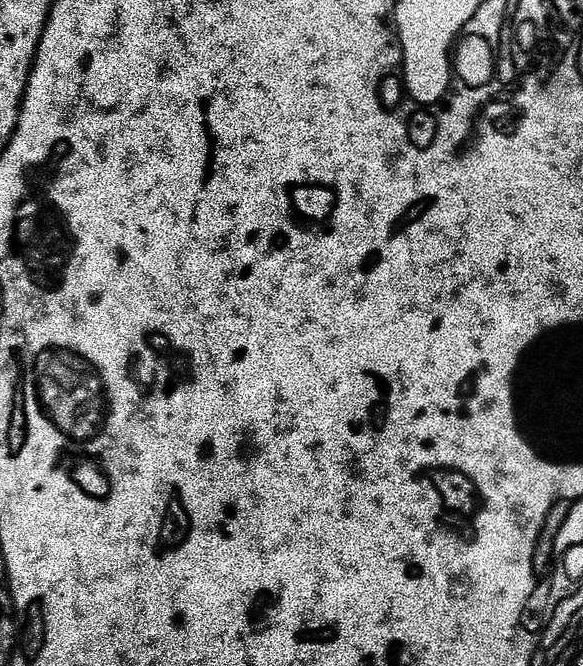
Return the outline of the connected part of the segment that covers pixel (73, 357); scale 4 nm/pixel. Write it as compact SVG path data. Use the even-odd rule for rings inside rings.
M48 344L48 348L40 348L40 352L24 364L24 404L32 404L32 408L40 412L40 420L60 436L60 468L64 468L64 464L84 460L84 456L88 456L88 448L92 448L96 440L104 440L108 420L112 420L112 396L108 396L108 380L104 380L100 364L96 364L96 360L88 360L84 352L76 352L76 348L64 348L64 344Z

